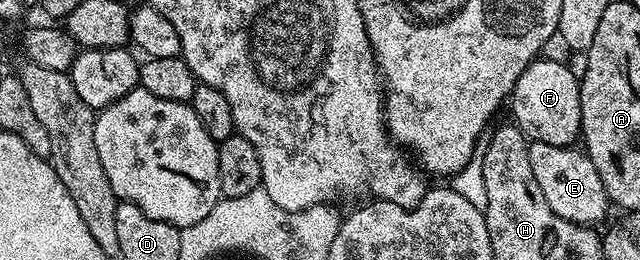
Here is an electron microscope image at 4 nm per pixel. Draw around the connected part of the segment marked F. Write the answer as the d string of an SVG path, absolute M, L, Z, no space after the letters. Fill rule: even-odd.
M536 58L517 77L515 87L509 96L514 126L518 127L528 140L558 147L572 146L581 135L581 97L579 79L570 71L567 63Z

